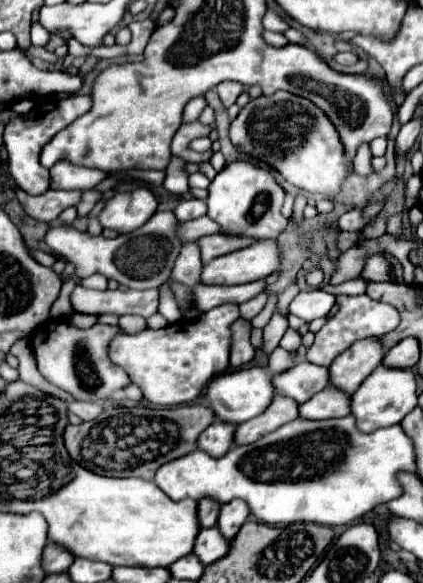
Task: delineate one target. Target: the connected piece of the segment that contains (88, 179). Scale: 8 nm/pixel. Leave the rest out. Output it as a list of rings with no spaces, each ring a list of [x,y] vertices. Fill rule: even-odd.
[[[60,159],[50,169],[50,177],[50,189],[90,189],[98,185],[106,177],[106,173],[100,169],[88,169]]]

